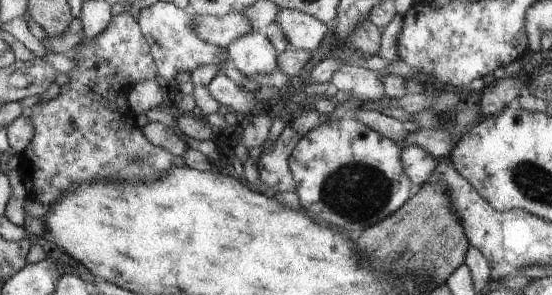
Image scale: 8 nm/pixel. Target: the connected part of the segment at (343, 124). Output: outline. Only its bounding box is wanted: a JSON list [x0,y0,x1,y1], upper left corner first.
[289,116,415,234]

